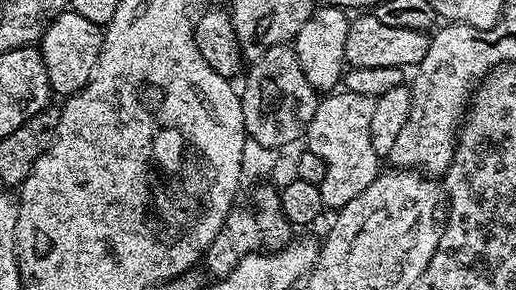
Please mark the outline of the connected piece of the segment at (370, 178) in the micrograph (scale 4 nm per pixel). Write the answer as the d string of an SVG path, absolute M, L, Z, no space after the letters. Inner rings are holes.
M332 91L319 98L314 119L308 125L306 149L326 163L326 179L319 186L325 210L339 211L350 199L358 199L382 171L382 158L374 151L374 143L370 143L370 119L375 106L375 97L347 91Z

